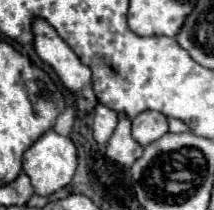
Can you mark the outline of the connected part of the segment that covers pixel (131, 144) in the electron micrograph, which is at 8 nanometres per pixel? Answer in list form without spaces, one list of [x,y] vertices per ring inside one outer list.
[[[126,116],[118,118],[118,126],[108,142],[108,158],[116,160],[122,166],[132,166],[140,156],[142,156],[144,148],[134,142],[132,134],[130,134],[130,120]]]

